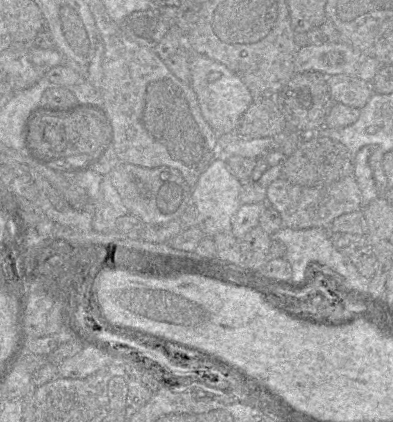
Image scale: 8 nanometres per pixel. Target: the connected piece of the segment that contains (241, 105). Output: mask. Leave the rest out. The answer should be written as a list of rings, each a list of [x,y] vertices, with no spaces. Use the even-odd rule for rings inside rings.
[[[192,53],[190,59],[191,87],[194,90],[202,116],[218,134],[234,133],[239,120],[253,102],[243,80],[225,65],[204,55]]]

